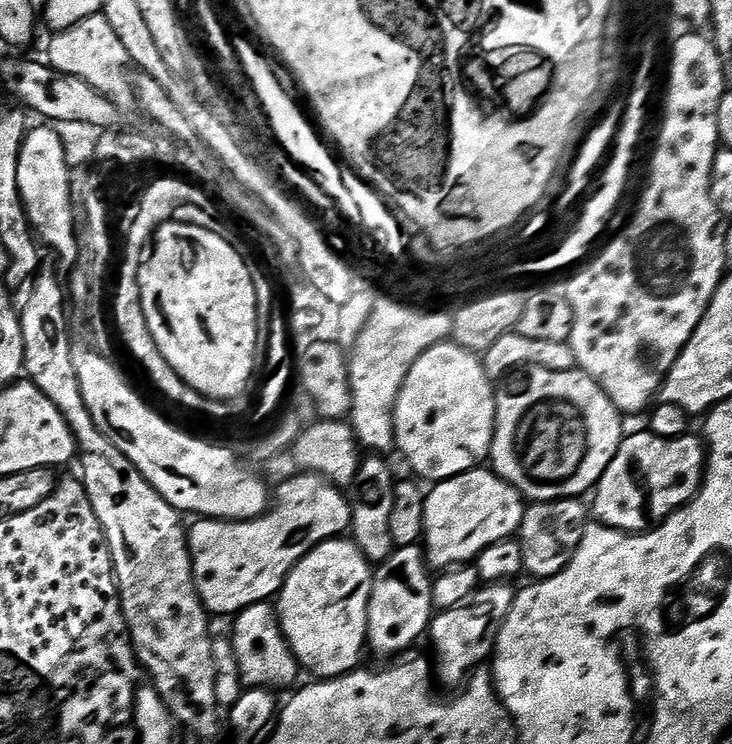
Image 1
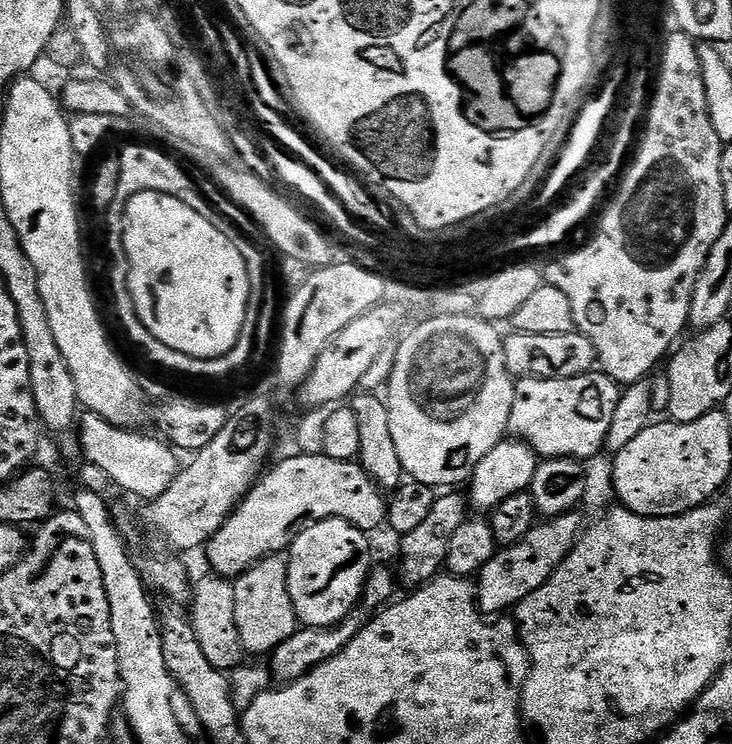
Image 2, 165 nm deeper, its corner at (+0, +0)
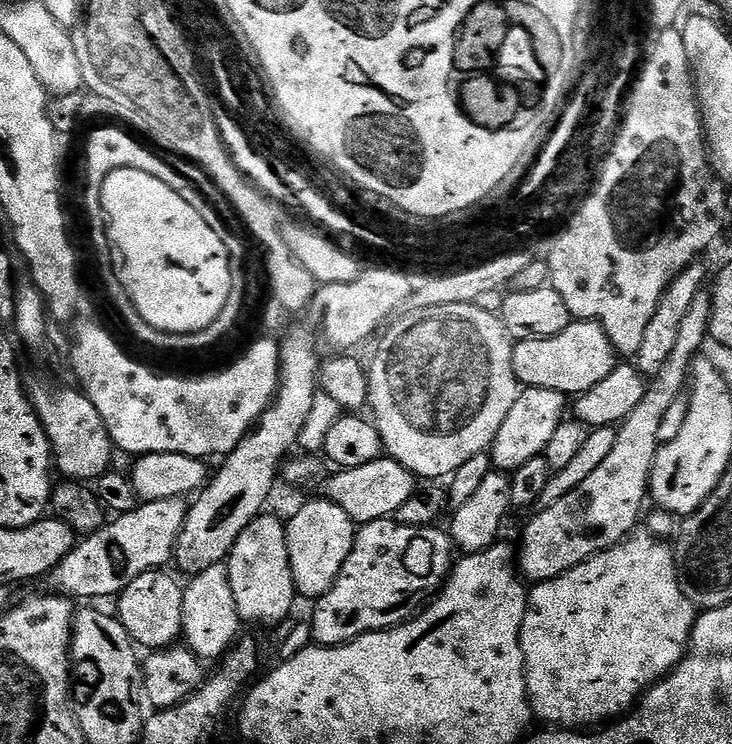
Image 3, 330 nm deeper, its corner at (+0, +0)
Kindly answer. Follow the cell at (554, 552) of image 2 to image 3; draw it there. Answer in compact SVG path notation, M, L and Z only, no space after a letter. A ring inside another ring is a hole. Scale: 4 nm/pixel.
M701 290L694 302L690 305L690 310L683 316L683 321L679 323L678 338L675 339L674 350L671 351L670 356L666 362L662 365L662 370L659 370L658 374L651 377L650 383L644 389L644 397L642 402L638 402L638 406L634 406L634 410L629 414L625 420L619 425L616 433L616 441L614 442L614 450L610 450L610 454L606 454L606 458L598 465L598 470L594 470L594 474L590 474L590 478L586 478L586 482L582 482L582 486L578 486L574 490L570 490L570 494L566 494L566 498L558 498L558 502L554 502L554 506L549 508L540 508L535 513L536 517L529 522L524 528L524 537L521 538L520 544L518 543L518 568L521 573L529 581L539 582L541 580L553 580L558 578L562 574L566 574L574 566L578 566L582 562L586 562L591 556L597 556L599 552L604 552L607 548L613 548L615 544L621 544L623 540L627 540L629 536L633 535L637 531L636 523L640 524L642 520L642 514L640 511L644 508L644 499L647 501L650 496L650 489L648 487L648 480L652 477L652 463L656 457L657 450L660 449L660 439L658 438L658 429L662 426L662 418L666 418L666 413L670 410L670 406L674 406L676 400L681 399L685 395L686 389L690 384L690 373L692 370L692 362L701 355L700 347L705 343L709 343L710 337L708 334L708 327L710 326L710 314L712 313L712 294L711 291Z

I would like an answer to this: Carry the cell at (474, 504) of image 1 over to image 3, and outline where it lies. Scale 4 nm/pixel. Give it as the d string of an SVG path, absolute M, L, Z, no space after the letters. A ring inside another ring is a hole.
M525 387L494 438L490 449L493 465L499 471L511 474L518 466L530 462L530 458L543 456L550 438L554 438L554 430L558 430L560 421L565 419L564 403L566 397L562 392Z

